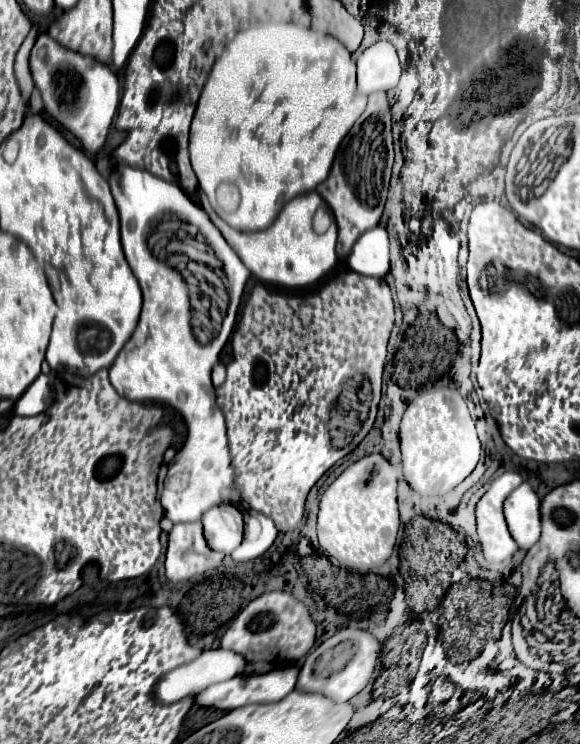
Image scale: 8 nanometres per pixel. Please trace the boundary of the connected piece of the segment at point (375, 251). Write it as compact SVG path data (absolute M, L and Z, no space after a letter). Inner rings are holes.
M382 226L364 232L346 256L346 264L350 270L366 276L384 278L390 270L390 248L388 248L388 234Z

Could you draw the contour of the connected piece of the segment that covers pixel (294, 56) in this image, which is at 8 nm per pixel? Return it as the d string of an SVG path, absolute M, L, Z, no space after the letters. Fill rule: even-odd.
M260 24L248 30L242 30L236 34L236 38L224 48L224 52L216 58L212 72L204 84L204 90L200 94L200 100L196 104L196 114L192 118L192 126L190 126L190 162L192 168L198 176L198 186L206 192L208 200L212 202L212 208L216 210L216 214L228 222L232 228L240 230L240 232L252 232L252 230L264 230L268 228L274 218L278 216L278 212L282 210L282 206L292 200L294 196L312 192L322 180L326 180L334 154L342 142L342 138L350 132L352 124L356 122L356 118L364 112L366 108L366 98L356 96L356 64L350 58L350 52L338 44L338 40L334 40L334 36L328 36L324 32L316 32L316 30L308 30L308 28L300 28L294 24ZM220 184L232 184L236 188L234 194L238 194L238 206L234 212L226 212L218 206L216 200L218 198L218 188Z

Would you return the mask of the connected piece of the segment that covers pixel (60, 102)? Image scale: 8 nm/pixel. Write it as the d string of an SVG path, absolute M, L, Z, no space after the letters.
M44 32L32 46L30 74L34 86L42 94L44 110L76 138L80 138L84 152L98 154L108 138L110 124L120 102L120 88L114 72L90 56L82 56L60 46Z

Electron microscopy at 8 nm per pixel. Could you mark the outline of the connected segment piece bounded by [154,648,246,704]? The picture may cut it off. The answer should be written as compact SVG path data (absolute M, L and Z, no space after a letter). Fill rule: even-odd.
M222 648L204 650L196 660L174 668L170 674L164 674L154 688L154 700L158 704L176 704L184 698L192 698L192 702L196 702L200 692L204 692L210 684L216 684L216 682L222 682L222 680L228 680L228 678L242 674L244 666L246 666L246 660L242 656L238 656L236 652L222 650Z

